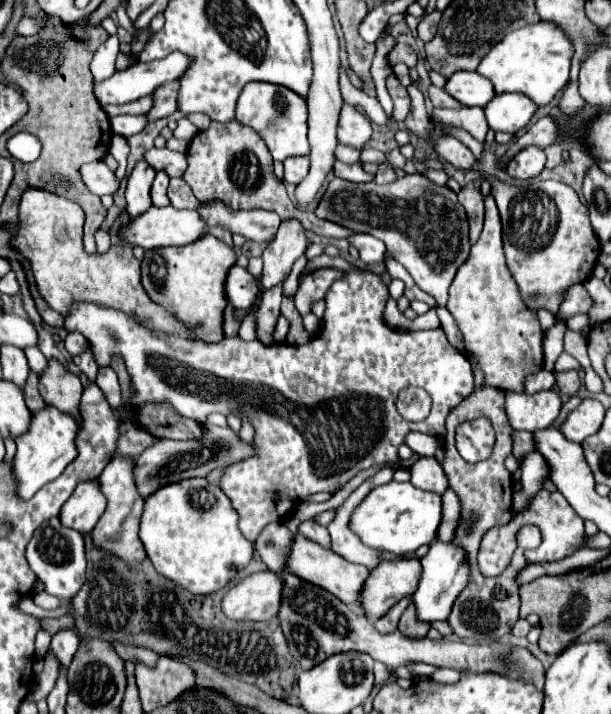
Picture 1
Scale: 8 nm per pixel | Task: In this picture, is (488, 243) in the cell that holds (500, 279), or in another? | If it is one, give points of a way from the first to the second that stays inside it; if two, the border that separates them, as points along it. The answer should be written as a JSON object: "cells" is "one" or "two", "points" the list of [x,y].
{"cells":"one","points":[[493,264]]}

